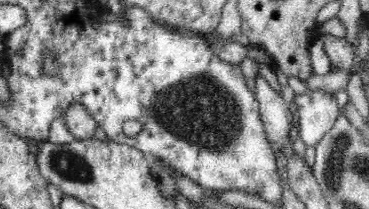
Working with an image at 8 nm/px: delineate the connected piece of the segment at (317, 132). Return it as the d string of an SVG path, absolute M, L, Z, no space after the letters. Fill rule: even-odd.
M321 89L295 94L293 109L299 114L299 137L306 146L316 146L342 114L334 93Z

